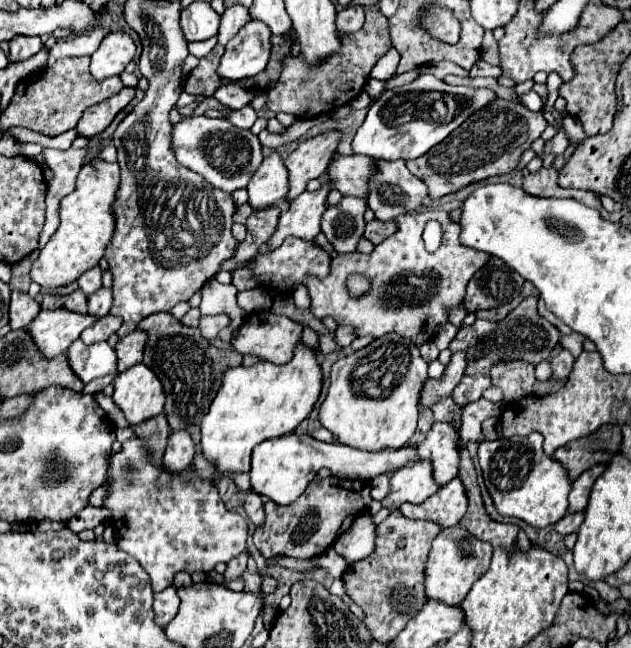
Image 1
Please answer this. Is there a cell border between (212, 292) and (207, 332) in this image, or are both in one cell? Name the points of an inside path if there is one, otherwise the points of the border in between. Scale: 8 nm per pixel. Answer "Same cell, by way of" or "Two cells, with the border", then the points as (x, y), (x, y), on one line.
Two cells, with the border (201, 315), (225, 314), (231, 320), (231, 324), (227, 328), (220, 331), (218, 337)

